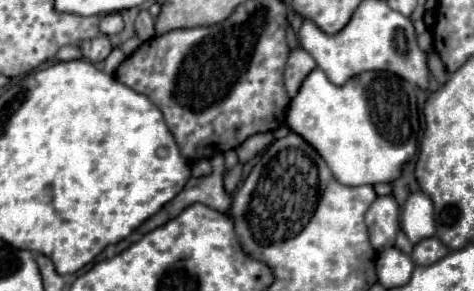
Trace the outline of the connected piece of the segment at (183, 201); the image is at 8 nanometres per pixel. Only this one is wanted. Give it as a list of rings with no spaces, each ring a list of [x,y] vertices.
[[[215,155],[211,159],[211,167],[213,171],[205,177],[191,177],[185,185],[185,189],[171,201],[171,205],[165,205],[155,219],[151,217],[145,225],[141,225],[141,233],[147,233],[159,225],[163,225],[165,221],[177,217],[183,209],[187,209],[193,203],[203,203],[209,205],[211,209],[217,211],[227,211],[231,207],[231,193],[225,191],[223,185],[223,175],[225,175],[225,165],[223,165],[223,155]]]

